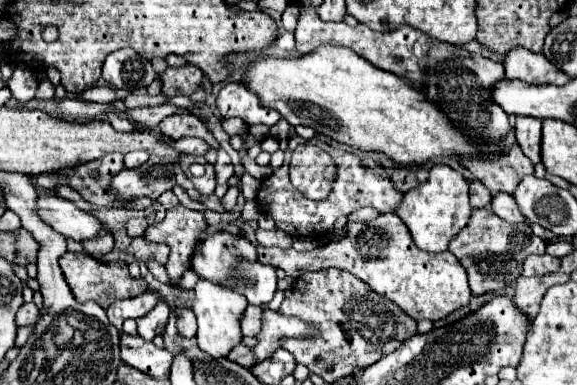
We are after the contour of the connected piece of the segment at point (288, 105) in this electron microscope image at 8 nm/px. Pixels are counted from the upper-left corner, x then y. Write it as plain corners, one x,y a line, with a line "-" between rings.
320,45
314,53
298,59
272,59
262,57
246,67
244,77
246,87
256,93
264,107
276,109
290,125
306,125
316,133
322,133
338,143
346,143
360,151
378,151
396,163
396,167
424,165
434,157
452,157
452,159
476,159
476,157
496,157
506,155
516,145
516,116
509,115
510,133
498,143
476,143
466,137
458,127
454,127
444,113
418,89
414,89
406,79
376,69
366,59
352,53
352,49
340,45

